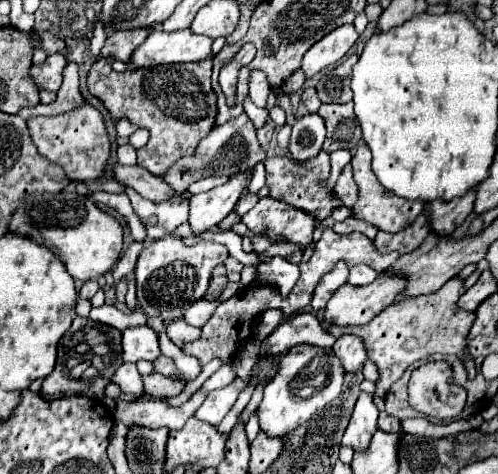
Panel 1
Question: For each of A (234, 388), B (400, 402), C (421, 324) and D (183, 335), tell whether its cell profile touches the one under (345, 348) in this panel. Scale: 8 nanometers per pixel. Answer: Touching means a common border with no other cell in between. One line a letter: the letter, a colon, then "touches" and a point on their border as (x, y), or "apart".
A: apart
B: apart
C: touches (356, 337)
D: apart

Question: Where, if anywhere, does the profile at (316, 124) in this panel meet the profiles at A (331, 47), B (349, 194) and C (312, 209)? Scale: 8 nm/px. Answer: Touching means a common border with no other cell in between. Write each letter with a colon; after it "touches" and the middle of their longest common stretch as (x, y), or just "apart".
A: apart
B: apart
C: touches (309, 158)

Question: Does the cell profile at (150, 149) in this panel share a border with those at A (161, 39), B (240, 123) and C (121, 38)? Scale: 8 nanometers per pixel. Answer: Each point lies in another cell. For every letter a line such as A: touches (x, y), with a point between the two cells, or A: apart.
A: touches (169, 63)
B: touches (189, 154)
C: touches (106, 58)

